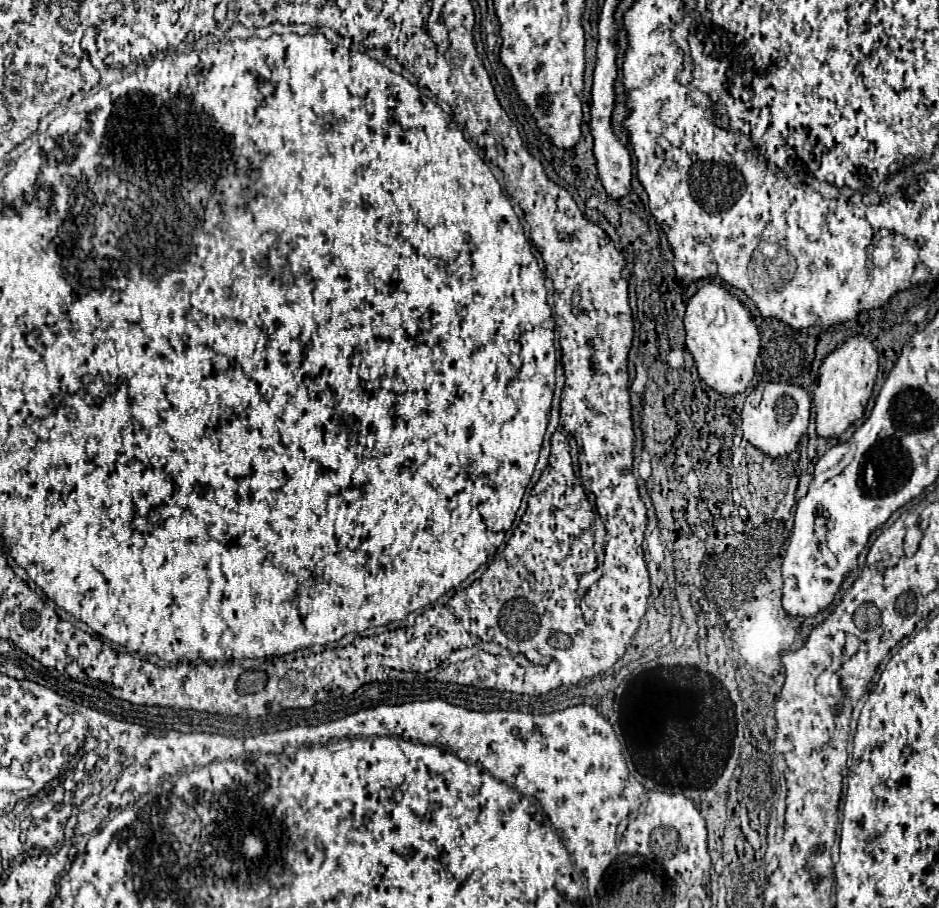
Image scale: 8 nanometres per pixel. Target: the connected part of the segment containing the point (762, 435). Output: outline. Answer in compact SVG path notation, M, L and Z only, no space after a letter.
M759 382L753 388L753 392L745 398L741 410L743 438L773 458L785 456L795 450L799 438L803 436L803 432L807 432L809 408L811 398L803 386L783 382Z

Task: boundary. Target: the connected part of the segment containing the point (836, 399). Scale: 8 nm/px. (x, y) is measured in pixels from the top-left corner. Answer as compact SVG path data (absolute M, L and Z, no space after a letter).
M855 334L853 338L839 344L833 352L823 358L819 368L819 382L813 390L813 406L817 414L817 434L823 438L839 436L865 412L865 406L873 394L877 378L879 358L877 350L865 334Z

